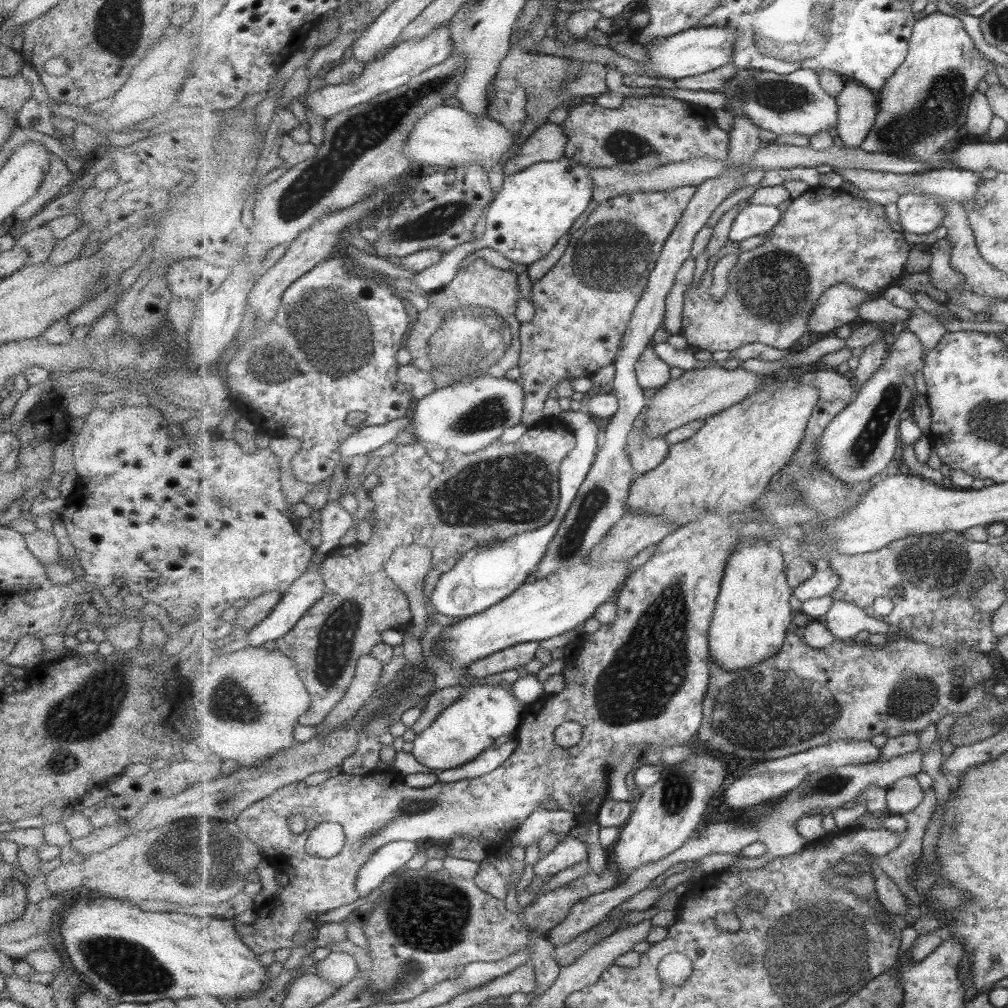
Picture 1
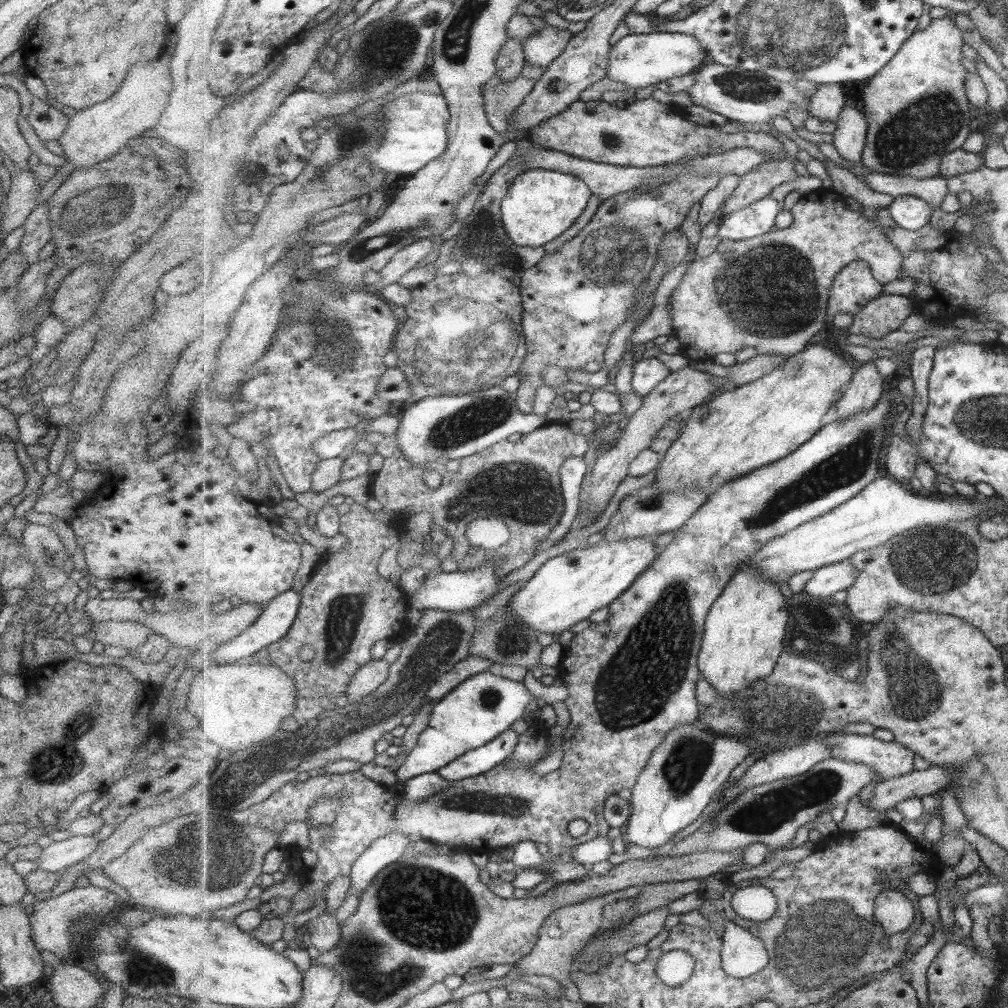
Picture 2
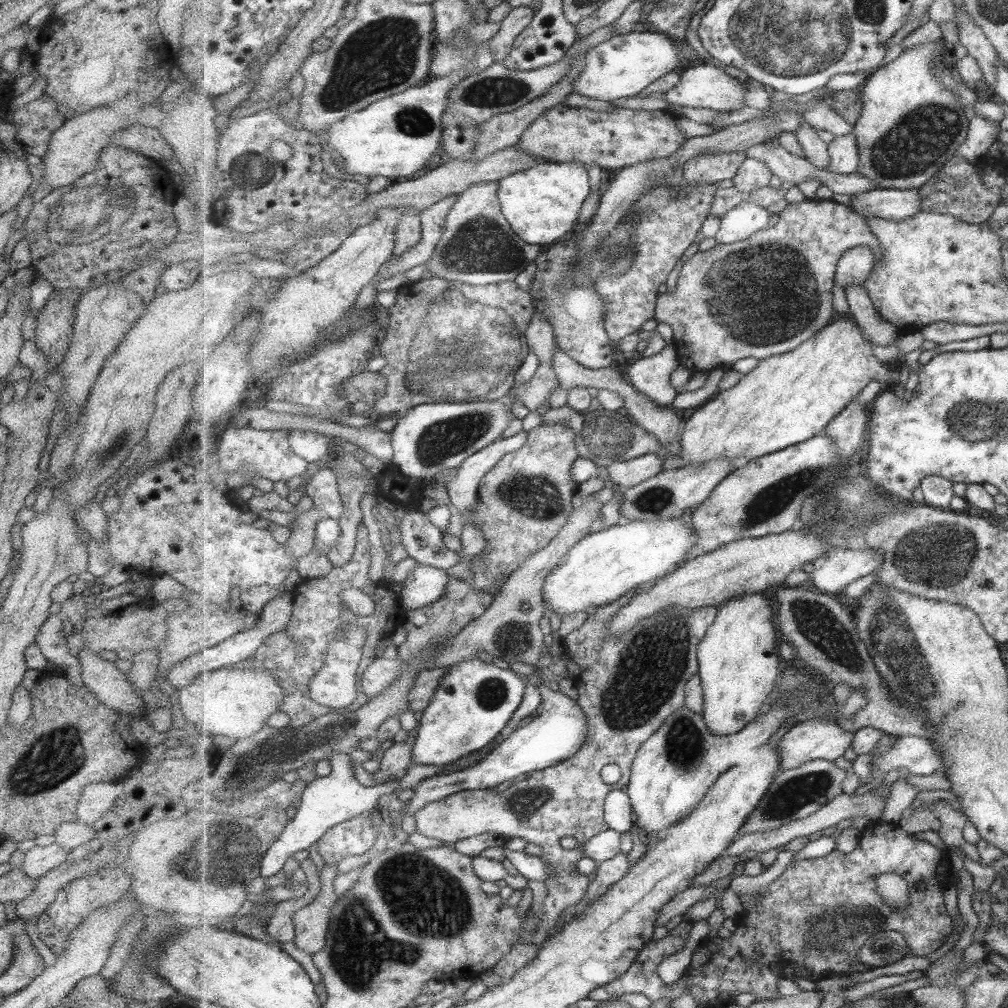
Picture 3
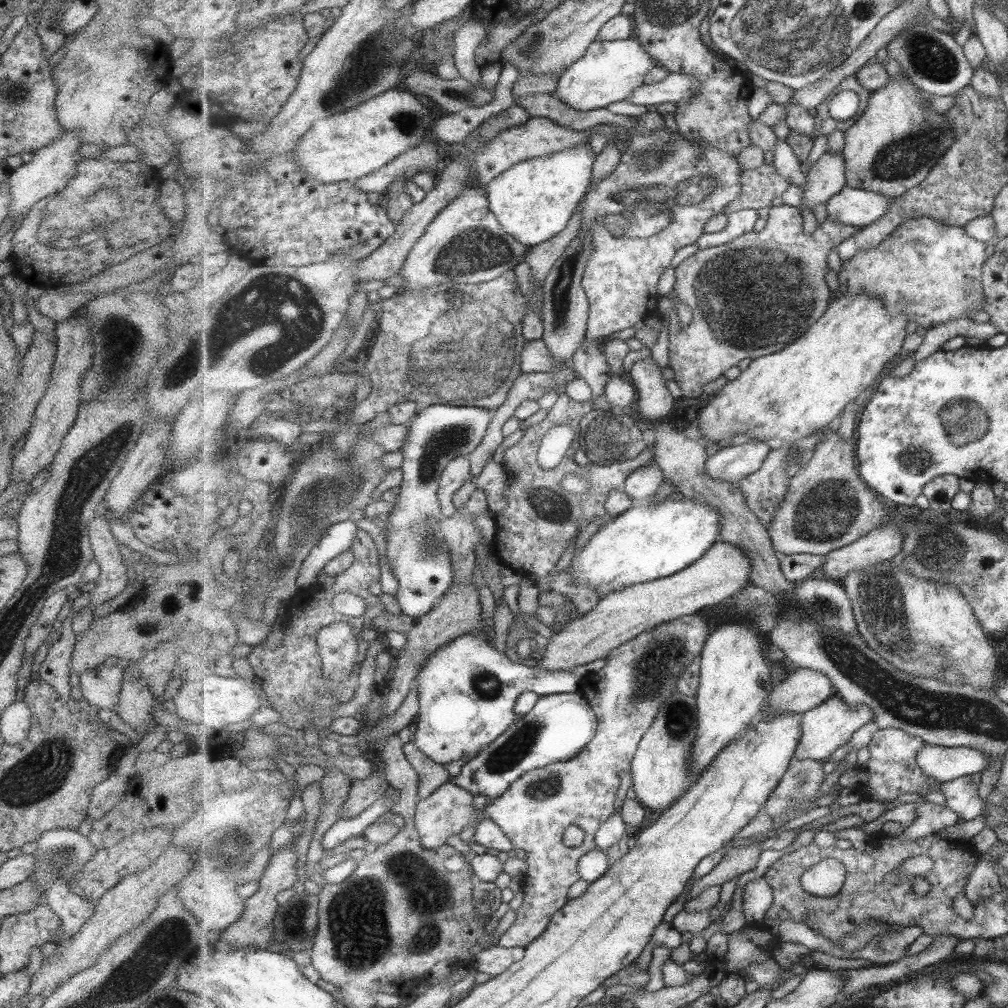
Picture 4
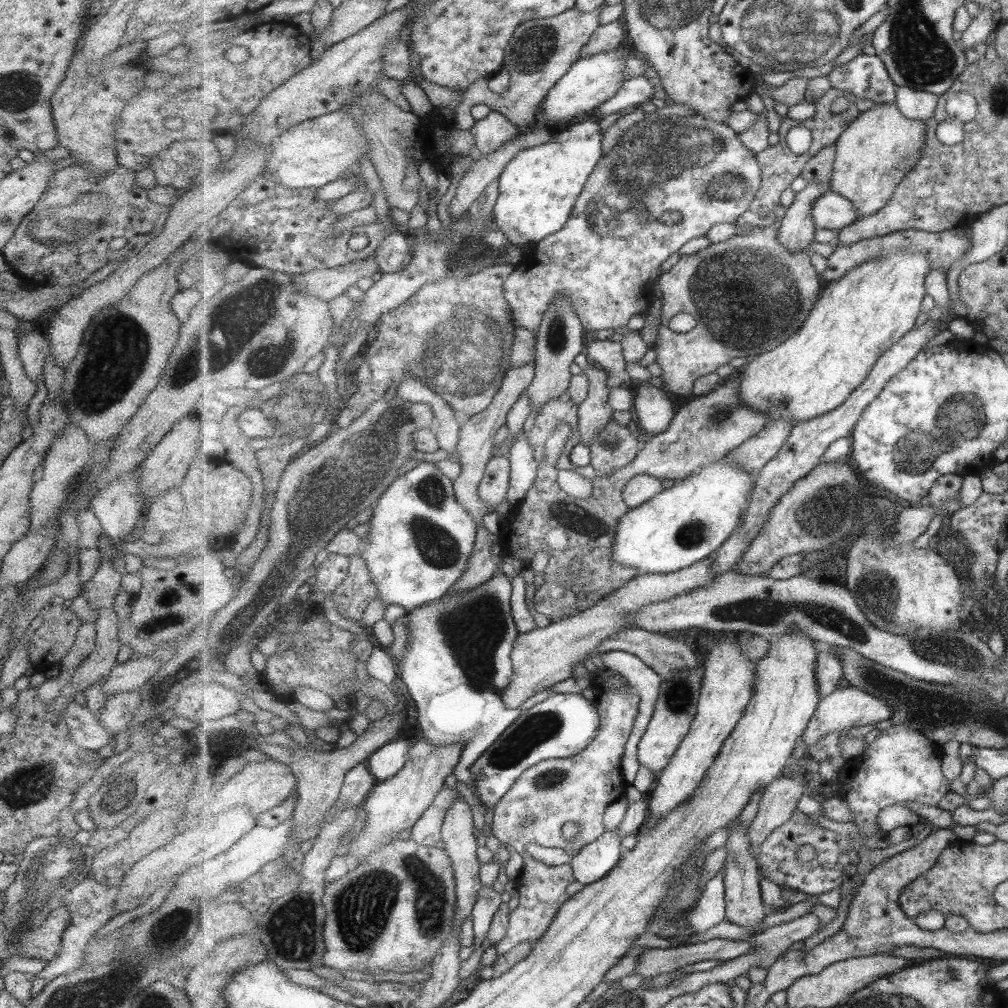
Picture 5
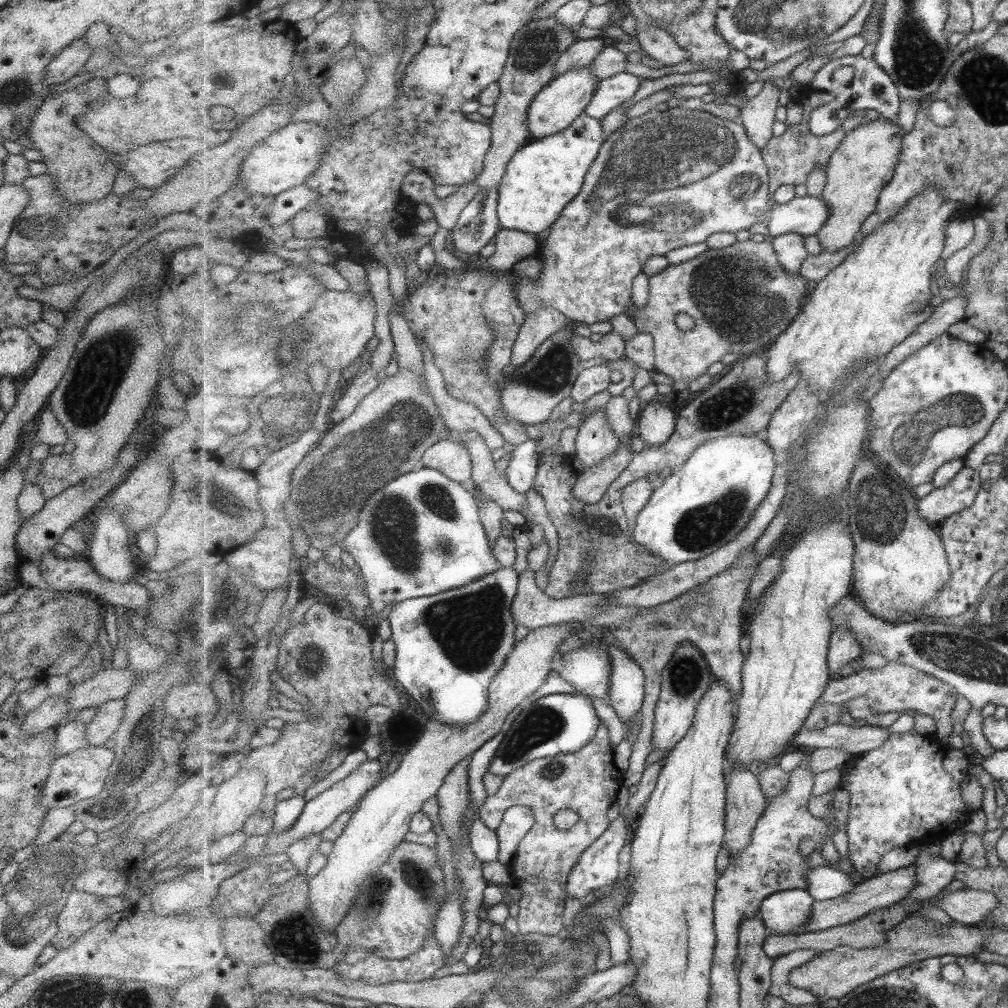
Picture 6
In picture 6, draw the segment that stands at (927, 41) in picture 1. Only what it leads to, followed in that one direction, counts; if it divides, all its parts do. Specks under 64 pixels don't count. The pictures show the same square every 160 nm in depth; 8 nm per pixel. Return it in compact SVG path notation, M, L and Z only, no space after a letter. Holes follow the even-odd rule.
M882 116L879 120L862 122L857 130L849 132L849 135L841 142L838 150L833 154L827 166L827 186L821 196L831 207L831 218L825 227L817 235L823 252L837 252L850 247L860 240L862 228L866 220L877 210L884 187L895 177L895 170L899 165L903 151L903 139L906 132L897 122L887 122Z

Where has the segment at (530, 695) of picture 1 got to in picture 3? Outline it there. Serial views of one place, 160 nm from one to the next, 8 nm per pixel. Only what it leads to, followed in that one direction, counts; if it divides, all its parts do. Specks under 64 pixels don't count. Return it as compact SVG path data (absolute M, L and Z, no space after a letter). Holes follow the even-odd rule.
M477 657L451 666L421 717L412 764L451 764L494 742L523 704L527 683L533 681L538 686L537 673L521 675L492 663L485 664ZM338 752L327 758L332 762L332 773L326 777L314 777L312 779L307 790L303 793L301 802L297 805L297 813L294 818L289 821L279 840L273 843L272 848L264 856L261 875L263 878L279 874L281 870L283 871L283 866L287 864L287 858L293 856L295 852L309 850L335 825L351 820L351 818L355 818L355 816L359 816L365 811L373 811L378 807L377 800L379 800L379 796L393 795L400 788L404 775L397 776L386 783L375 784L372 787L359 784L359 780L355 778L353 768L349 765L349 758L351 756Z

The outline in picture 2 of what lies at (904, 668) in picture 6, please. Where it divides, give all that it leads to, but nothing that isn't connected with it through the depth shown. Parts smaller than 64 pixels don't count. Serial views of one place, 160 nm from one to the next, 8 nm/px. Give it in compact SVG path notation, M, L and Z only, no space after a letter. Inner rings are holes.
M829 735L817 736L800 745L785 748L783 752L767 754L738 779L738 788L744 792L761 784L805 774L812 766L832 756L827 739Z

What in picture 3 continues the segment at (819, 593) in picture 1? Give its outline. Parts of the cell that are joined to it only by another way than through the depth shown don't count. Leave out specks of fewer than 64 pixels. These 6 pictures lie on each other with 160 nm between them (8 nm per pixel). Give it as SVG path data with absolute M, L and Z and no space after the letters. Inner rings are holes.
M874 548L832 550L814 560L810 585L821 593L835 596L851 582L878 571L882 562L882 552Z

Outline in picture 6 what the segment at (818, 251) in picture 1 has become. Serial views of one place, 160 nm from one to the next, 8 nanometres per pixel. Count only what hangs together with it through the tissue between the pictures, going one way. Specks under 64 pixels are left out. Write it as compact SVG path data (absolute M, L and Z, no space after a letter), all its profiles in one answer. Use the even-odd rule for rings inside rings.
M748 239L745 242L737 242L729 248L707 249L703 254L697 256L693 260L678 264L671 265L663 272L656 274L649 278L649 299L646 305L641 309L636 309L633 304L630 305L628 310L629 316L635 316L635 323L641 334L650 334L654 340L655 350L655 368L657 372L670 377L673 382L673 389L687 390L691 384L709 372L711 364L721 362L723 356L729 353L736 353L740 357L746 356L762 356L773 345L773 342L778 339L794 322L795 319L801 314L804 309L805 303L810 297L812 291L812 283L809 282L803 275L790 275L787 269L781 264L778 252L774 249L774 245L770 242L753 242ZM678 314L690 314L696 320L696 327L693 330L681 330L676 323L676 316Z

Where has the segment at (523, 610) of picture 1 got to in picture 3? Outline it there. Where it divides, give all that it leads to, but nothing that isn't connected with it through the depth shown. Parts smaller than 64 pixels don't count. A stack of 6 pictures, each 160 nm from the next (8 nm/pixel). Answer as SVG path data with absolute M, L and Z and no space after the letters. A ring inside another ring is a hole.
M681 517L669 520L633 520L625 525L613 525L582 538L555 565L545 578L543 599L547 607L561 618L569 614L584 612L591 606L603 607L622 599L627 593L637 591L674 572L678 562L686 558L697 540L693 524L684 523Z

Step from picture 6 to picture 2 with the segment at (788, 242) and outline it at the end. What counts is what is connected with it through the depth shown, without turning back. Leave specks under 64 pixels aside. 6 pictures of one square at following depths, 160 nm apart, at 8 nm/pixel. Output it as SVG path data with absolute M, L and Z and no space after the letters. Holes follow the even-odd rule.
M853 100L847 101L839 116L836 131L832 134L834 148L843 160L850 164L862 162L868 129L869 122L863 110L859 110Z

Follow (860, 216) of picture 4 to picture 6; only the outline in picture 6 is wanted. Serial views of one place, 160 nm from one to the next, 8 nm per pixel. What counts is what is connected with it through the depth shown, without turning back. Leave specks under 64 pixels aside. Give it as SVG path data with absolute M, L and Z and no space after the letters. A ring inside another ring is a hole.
M671 108L667 112L658 112L653 109L645 116L627 121L617 132L611 135L599 151L598 160L591 166L587 174L582 191L566 206L561 218L551 228L551 234L547 236L545 248L539 254L542 262L542 275L534 281L533 279L520 277L516 280L516 296L519 306L526 312L537 312L542 306L552 306L559 309L569 318L571 323L584 323L585 325L607 322L615 316L627 315L633 302L633 280L644 272L645 265L654 256L666 256L672 250L702 244L709 240L709 236L717 232L739 232L750 231L757 223L767 223L770 235L775 238L783 236L787 232L797 232L806 236L817 236L819 231L825 227L832 215L829 203L821 197L806 194L804 197L795 197L795 200L787 204L770 202L770 180L769 168L763 162L763 154L758 146L751 142L747 129L741 122L729 121L718 118L705 111L691 111L683 108Z

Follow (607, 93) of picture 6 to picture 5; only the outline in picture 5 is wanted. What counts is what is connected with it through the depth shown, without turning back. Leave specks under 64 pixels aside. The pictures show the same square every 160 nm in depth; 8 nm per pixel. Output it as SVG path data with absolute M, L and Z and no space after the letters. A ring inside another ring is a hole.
M645 76L626 79L621 91L615 95L615 98L601 105L594 113L594 118L600 119L615 113L622 113L638 108L653 100L655 88Z

